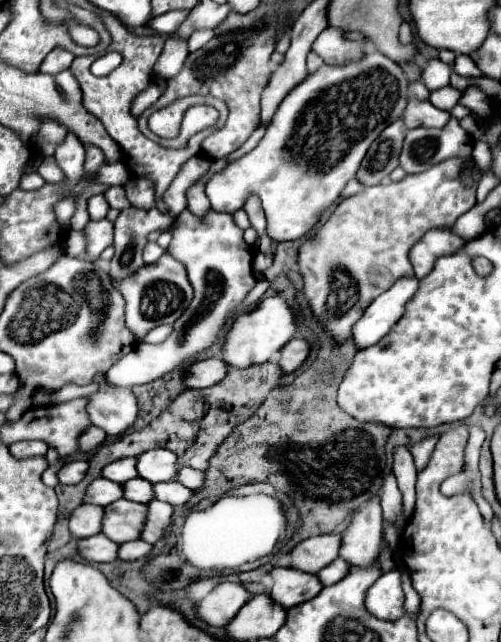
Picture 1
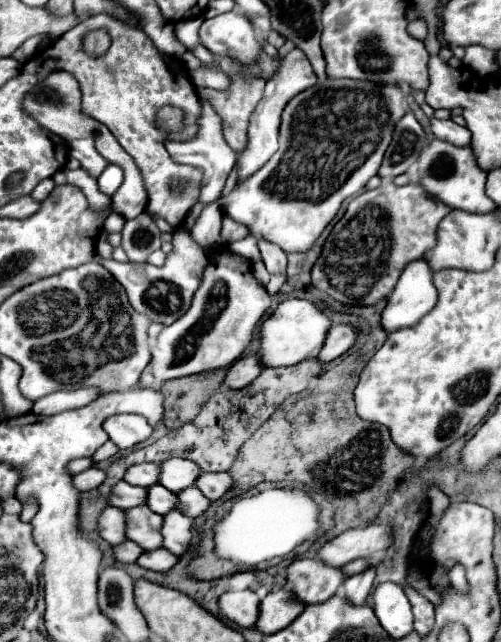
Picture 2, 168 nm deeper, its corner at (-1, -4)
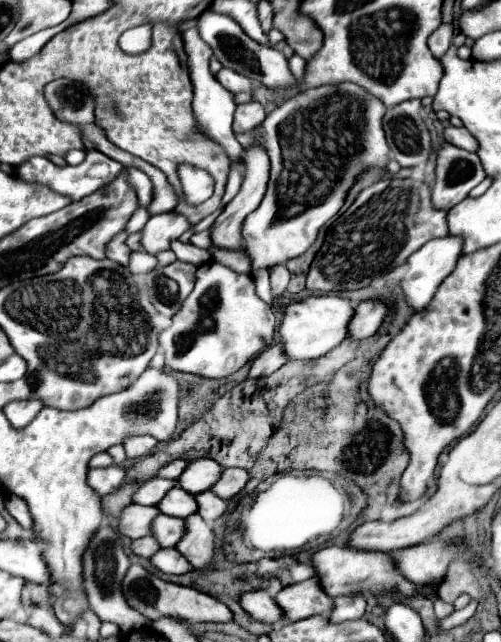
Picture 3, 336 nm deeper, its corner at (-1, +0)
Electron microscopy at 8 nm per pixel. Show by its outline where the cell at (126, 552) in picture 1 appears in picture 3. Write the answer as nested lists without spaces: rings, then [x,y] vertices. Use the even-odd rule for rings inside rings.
[[[162,548],[150,560],[164,574],[188,574],[194,570],[192,564],[176,548]]]

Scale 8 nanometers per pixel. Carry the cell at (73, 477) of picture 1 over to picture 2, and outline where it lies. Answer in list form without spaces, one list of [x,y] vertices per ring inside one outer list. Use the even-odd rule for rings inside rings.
[[[88,468],[88,470],[72,476],[72,484],[80,492],[86,492],[86,490],[94,490],[96,486],[100,486],[100,482],[104,482],[104,478],[106,478],[104,470],[100,470],[100,468]]]

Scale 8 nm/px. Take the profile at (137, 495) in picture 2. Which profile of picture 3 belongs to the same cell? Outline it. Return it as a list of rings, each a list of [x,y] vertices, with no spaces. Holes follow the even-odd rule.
[[[154,478],[152,482],[146,482],[138,492],[134,502],[136,504],[144,504],[144,506],[156,506],[168,490],[176,488],[178,482],[176,480],[164,480],[164,478]]]

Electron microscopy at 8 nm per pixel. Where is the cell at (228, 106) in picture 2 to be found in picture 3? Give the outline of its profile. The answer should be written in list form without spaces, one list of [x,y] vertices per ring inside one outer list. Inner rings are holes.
[[[252,100],[252,102],[242,104],[242,106],[236,108],[236,112],[234,112],[234,122],[232,122],[232,130],[234,130],[234,132],[250,130],[252,126],[258,126],[264,118],[266,118],[266,112],[264,112],[262,104],[256,102],[256,100]]]

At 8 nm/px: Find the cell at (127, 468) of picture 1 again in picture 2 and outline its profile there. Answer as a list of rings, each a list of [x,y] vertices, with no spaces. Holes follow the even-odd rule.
[[[134,464],[126,470],[124,482],[132,486],[152,486],[156,484],[156,474],[158,474],[158,464]]]

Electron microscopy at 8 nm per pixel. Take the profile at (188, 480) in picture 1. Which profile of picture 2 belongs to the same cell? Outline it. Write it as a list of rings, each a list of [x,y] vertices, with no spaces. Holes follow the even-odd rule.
[[[226,472],[200,474],[198,480],[196,480],[196,488],[198,488],[208,500],[218,500],[230,486],[232,486],[232,480],[228,478]]]

